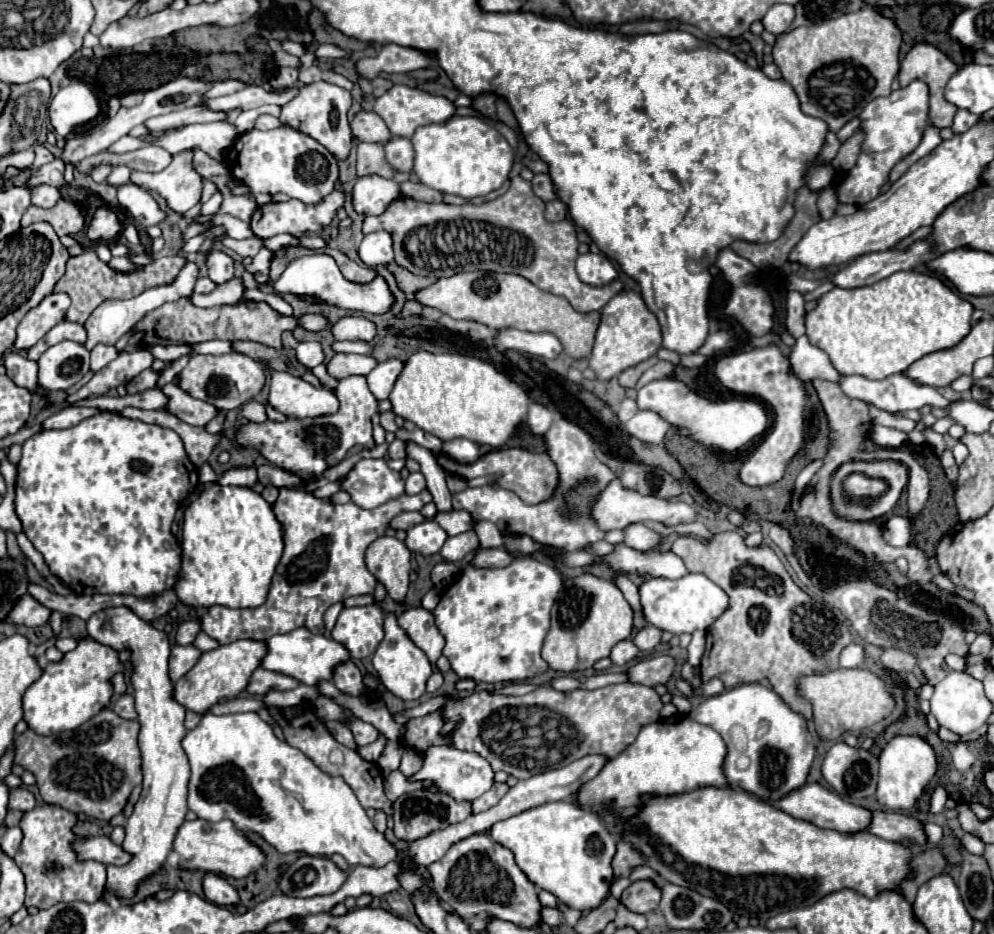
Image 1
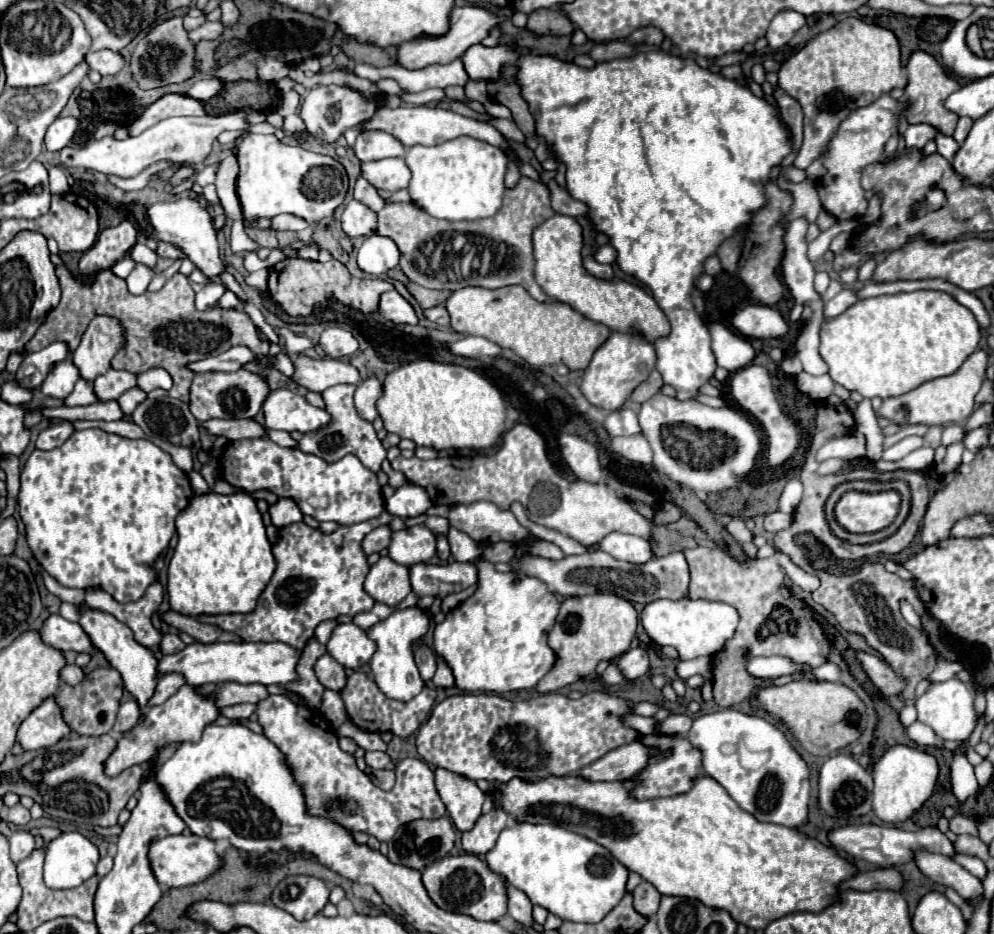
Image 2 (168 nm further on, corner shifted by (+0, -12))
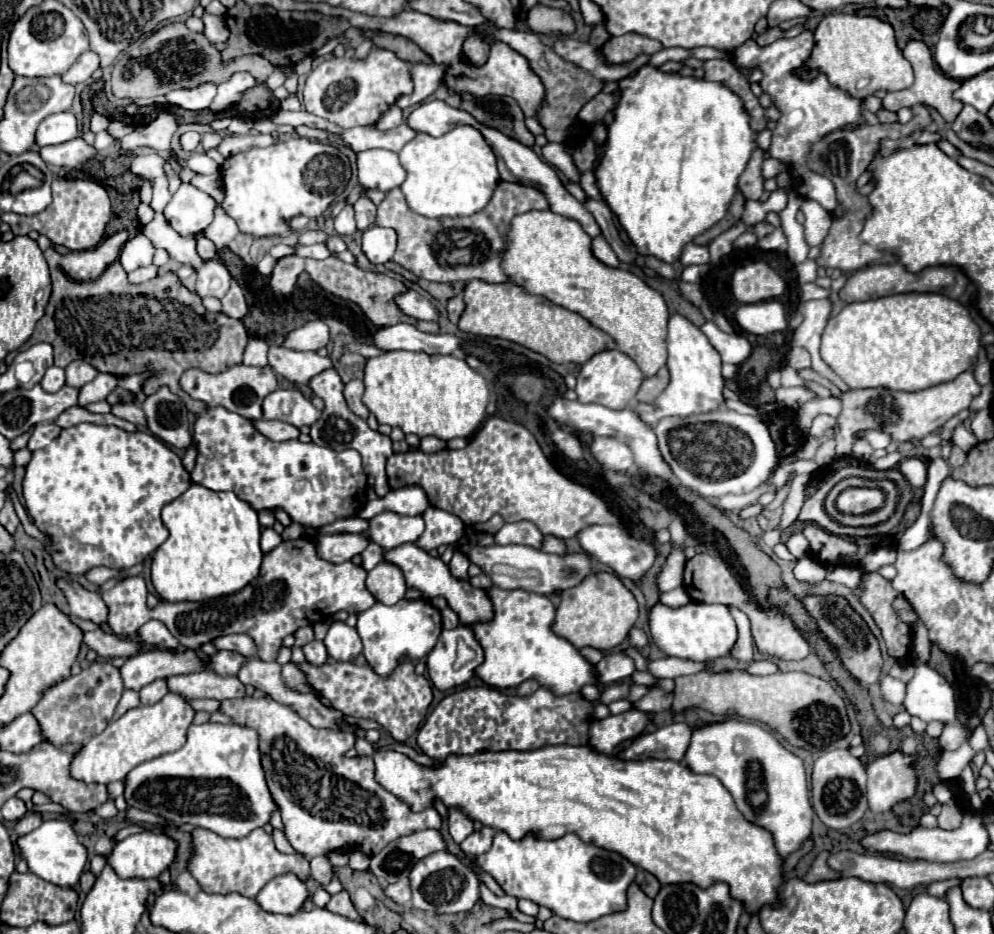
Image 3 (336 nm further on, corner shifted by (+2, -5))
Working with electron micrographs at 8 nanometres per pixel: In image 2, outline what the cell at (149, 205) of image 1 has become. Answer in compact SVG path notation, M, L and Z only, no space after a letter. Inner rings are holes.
M179 198L179 200L173 200L173 202L157 202L157 204L147 208L147 218L157 232L157 238L179 246L187 254L187 258L191 258L191 262L205 276L215 278L223 272L223 264L221 264L221 258L219 258L219 248L217 248L217 232L213 228L213 220L211 220L207 208L197 198Z

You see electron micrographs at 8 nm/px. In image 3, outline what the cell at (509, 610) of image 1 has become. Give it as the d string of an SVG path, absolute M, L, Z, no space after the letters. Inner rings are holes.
M497 585L487 591L487 597L493 605L493 619L467 627L475 633L475 639L485 651L485 659L475 669L475 675L489 687L505 689L517 687L527 679L537 679L555 693L577 693L583 685L599 685L595 667L569 641L551 631L555 607L549 597L523 589L507 591Z

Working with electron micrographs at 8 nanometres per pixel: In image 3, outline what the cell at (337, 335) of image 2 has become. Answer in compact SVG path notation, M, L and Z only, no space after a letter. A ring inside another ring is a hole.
M317 319L291 331L283 345L289 349L297 349L297 351L317 351L321 347L327 347L329 339L331 339L329 327Z

